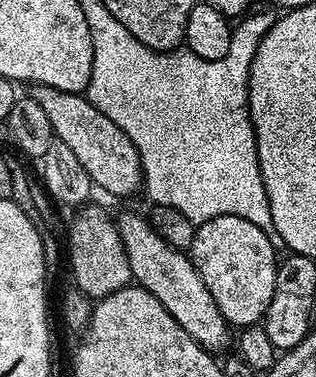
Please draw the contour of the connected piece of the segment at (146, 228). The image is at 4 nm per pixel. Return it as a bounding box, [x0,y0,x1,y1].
[116,214,230,352]

